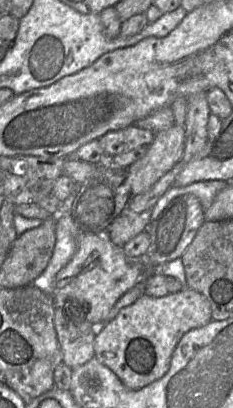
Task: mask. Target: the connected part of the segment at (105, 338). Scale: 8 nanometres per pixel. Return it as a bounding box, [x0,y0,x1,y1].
[94,287,211,389]

